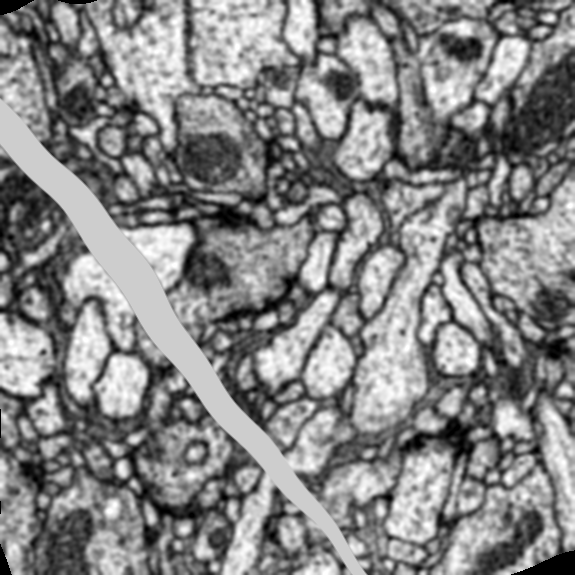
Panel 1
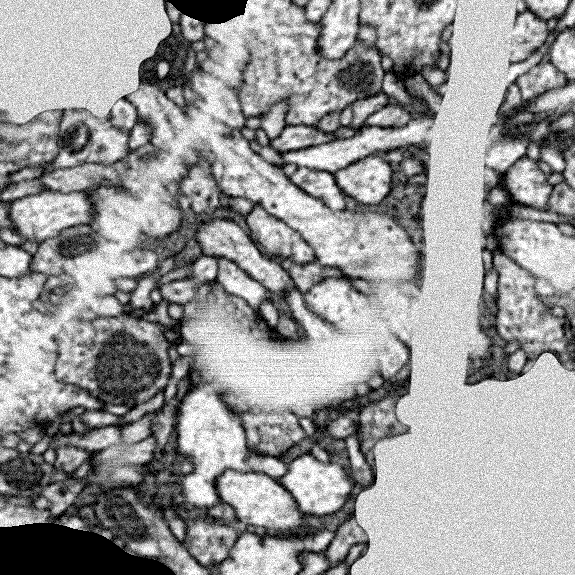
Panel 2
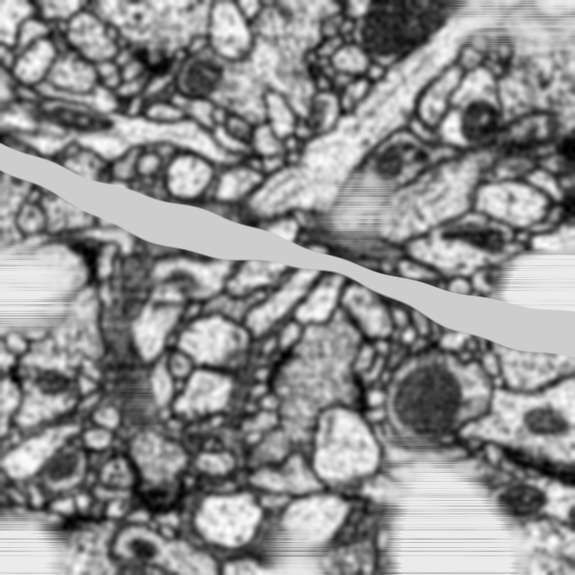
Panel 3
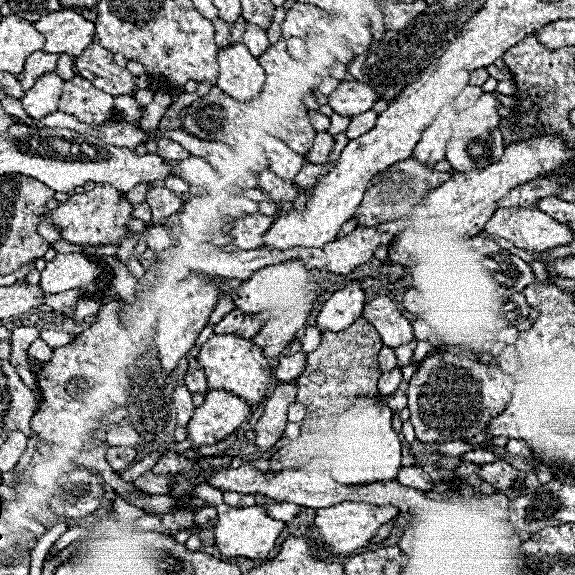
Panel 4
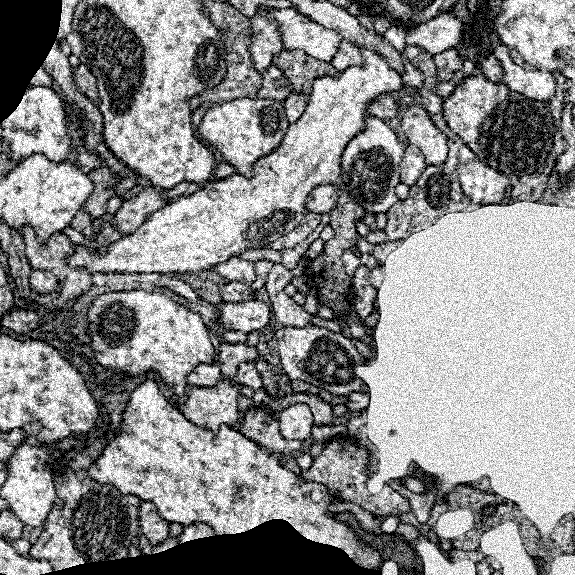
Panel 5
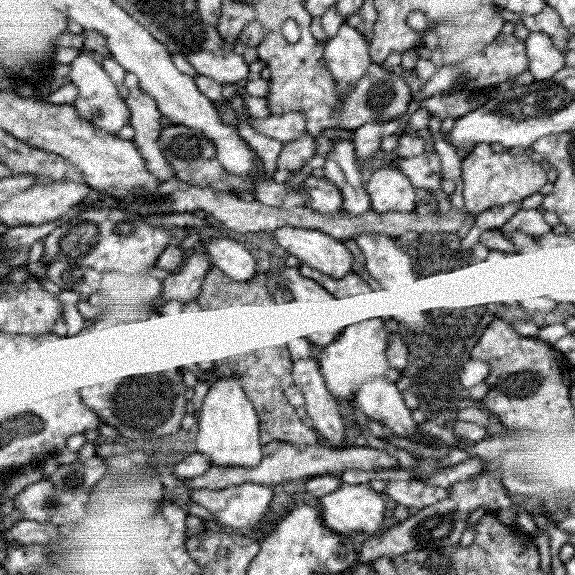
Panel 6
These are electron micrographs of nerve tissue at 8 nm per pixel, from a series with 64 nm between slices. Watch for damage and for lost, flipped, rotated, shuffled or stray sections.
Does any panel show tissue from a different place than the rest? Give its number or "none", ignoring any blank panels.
5

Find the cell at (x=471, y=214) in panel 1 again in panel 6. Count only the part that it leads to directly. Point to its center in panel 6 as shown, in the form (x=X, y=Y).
(x=257, y=107)

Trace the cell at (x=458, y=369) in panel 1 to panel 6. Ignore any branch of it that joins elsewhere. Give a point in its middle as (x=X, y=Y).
(x=389, y=192)

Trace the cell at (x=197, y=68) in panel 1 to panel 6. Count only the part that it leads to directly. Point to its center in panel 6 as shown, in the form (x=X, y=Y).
(x=16, y=305)

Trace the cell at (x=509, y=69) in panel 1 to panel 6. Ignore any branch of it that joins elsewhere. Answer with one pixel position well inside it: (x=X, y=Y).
(x=146, y=116)

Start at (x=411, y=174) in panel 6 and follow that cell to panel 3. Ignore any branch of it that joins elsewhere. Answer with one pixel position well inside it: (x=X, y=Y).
(x=148, y=163)

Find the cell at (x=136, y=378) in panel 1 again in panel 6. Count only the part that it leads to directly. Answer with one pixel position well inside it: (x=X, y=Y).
(x=352, y=508)

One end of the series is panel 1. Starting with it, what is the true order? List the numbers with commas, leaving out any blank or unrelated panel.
1, 2, 3, 4, 6

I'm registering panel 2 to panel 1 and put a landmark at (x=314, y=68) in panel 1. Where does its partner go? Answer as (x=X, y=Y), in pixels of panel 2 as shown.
(x=54, y=260)

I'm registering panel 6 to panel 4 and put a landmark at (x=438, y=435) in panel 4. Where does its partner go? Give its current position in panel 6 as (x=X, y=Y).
(x=157, y=432)

